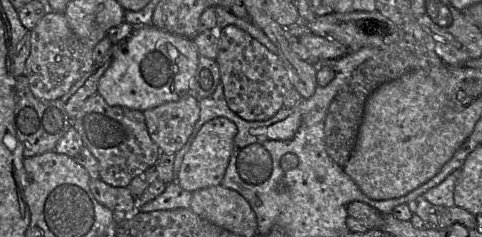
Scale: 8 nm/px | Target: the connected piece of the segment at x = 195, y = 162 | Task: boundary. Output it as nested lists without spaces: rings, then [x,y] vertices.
[[[214,118],[206,122],[183,158],[176,176],[180,187],[193,193],[199,189],[220,185],[230,159],[236,133],[236,125],[226,118]]]

